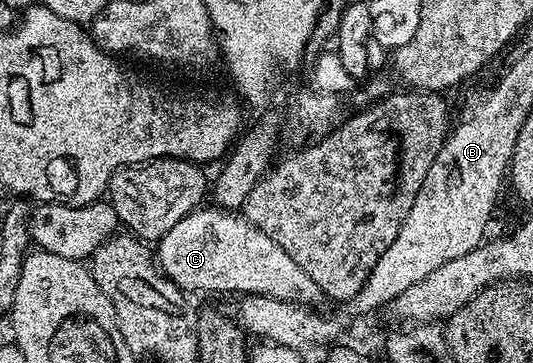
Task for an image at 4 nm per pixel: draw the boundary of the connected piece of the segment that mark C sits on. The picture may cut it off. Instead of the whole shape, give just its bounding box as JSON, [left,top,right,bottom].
[155,208,323,307]

